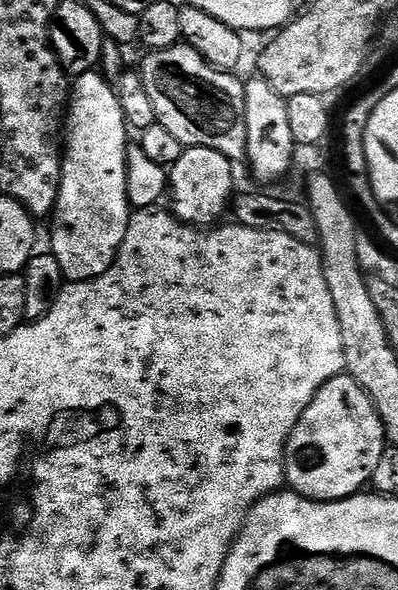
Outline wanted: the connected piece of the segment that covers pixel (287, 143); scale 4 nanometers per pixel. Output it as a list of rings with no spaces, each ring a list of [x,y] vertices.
[[[262,77],[247,80],[244,83],[244,100],[246,101],[246,163],[252,166],[252,175],[257,184],[268,185],[280,179],[292,167],[292,158],[298,154],[294,141],[294,132],[290,129],[290,120],[286,114],[288,100],[279,95]]]

